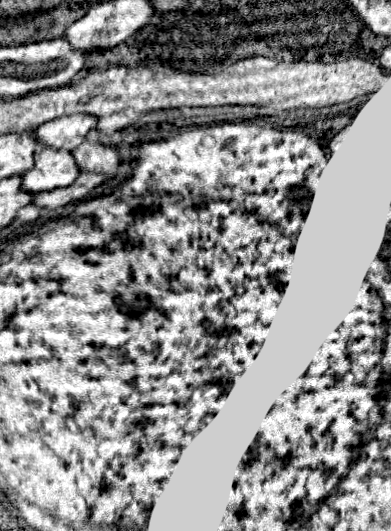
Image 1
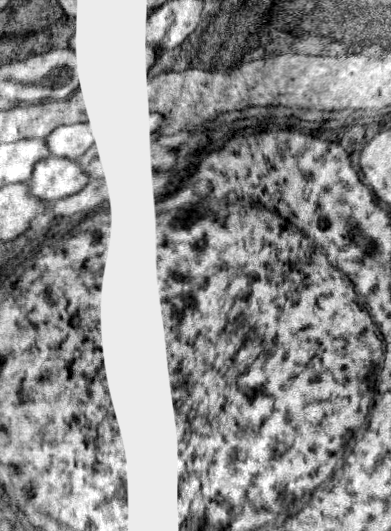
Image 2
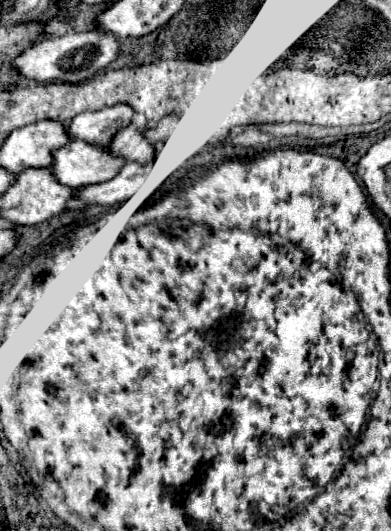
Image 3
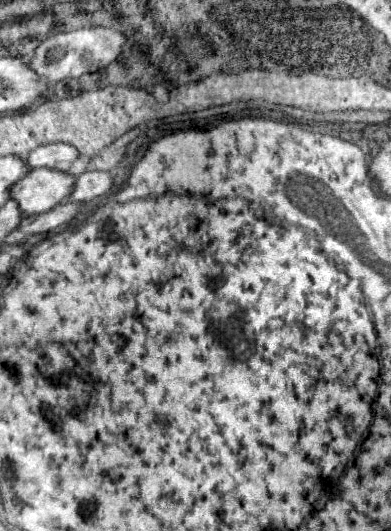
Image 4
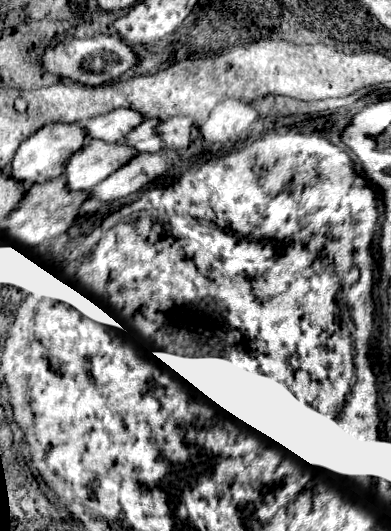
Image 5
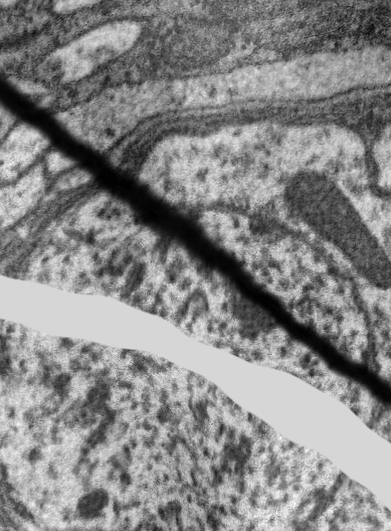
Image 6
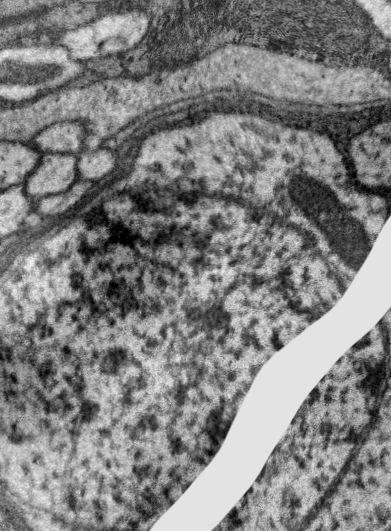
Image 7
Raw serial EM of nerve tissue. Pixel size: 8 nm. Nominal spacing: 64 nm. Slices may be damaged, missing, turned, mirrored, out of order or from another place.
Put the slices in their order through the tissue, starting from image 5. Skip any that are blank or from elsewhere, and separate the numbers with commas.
5, 3, 2, 1, 7, 6, 4

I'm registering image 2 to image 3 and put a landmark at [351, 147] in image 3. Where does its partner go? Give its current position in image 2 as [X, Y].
[353, 134]

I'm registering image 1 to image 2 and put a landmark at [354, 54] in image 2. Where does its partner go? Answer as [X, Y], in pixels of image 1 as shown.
[309, 56]

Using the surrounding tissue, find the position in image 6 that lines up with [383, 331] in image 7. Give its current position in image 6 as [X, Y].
[364, 322]

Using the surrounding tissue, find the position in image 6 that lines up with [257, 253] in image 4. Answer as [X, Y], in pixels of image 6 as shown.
[249, 262]

